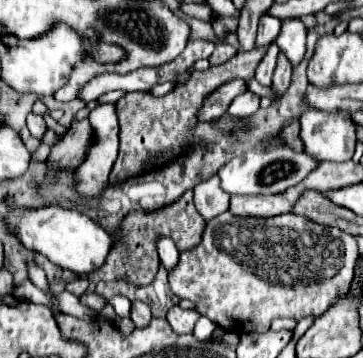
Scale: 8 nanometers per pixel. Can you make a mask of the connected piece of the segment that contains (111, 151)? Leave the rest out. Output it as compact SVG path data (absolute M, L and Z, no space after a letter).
M100 104L90 112L96 142L76 170L76 192L86 198L102 194L118 152L118 116L114 104Z

